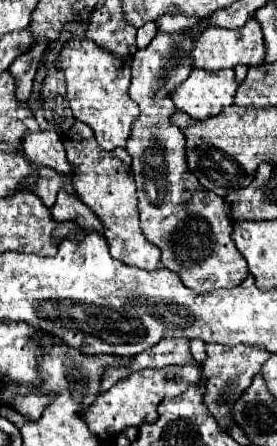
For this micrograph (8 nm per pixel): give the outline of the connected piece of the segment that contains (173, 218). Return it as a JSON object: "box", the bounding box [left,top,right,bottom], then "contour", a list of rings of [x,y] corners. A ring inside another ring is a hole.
{"box":[124,32,250,294],"contour":[[[158,32],[144,50],[138,50],[134,54],[130,98],[138,104],[140,116],[132,124],[132,134],[124,148],[132,156],[132,174],[140,200],[138,204],[140,222],[146,238],[160,248],[164,268],[178,274],[184,286],[188,286],[196,294],[202,294],[202,292],[212,292],[216,288],[234,288],[238,286],[238,282],[246,280],[250,272],[244,256],[238,252],[232,240],[232,220],[228,220],[224,198],[206,192],[206,188],[202,188],[202,184],[188,170],[186,148],[184,148],[186,138],[178,126],[170,124],[170,116],[176,112],[170,94],[174,92],[174,86],[180,86],[180,82],[184,82],[190,70],[194,68],[194,64],[190,62],[190,46],[194,46],[194,38],[188,36],[186,32],[178,32],[178,34]]]}

